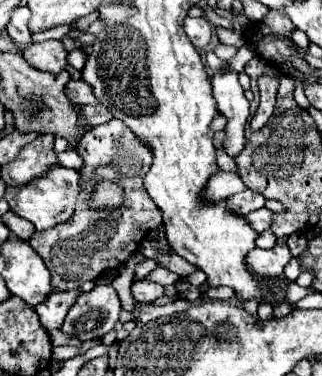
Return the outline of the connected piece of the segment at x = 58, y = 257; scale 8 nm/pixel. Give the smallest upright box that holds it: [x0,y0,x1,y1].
[30,119,162,291]

